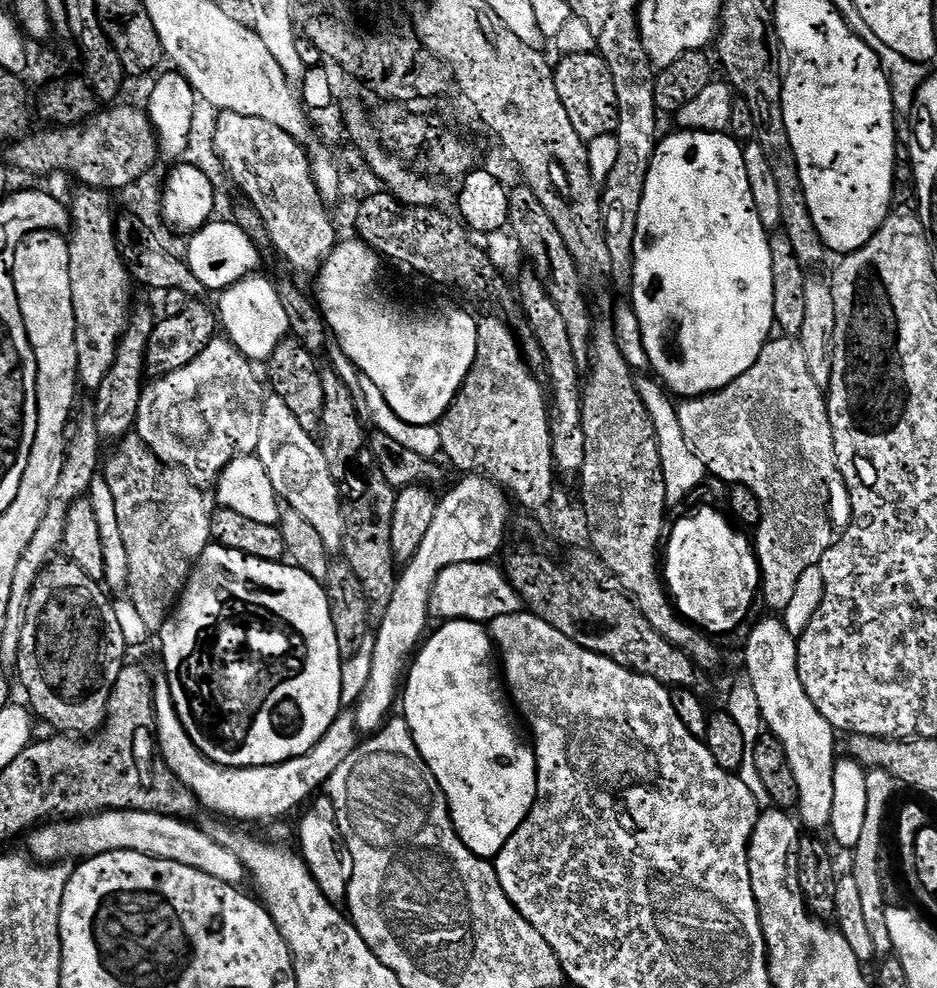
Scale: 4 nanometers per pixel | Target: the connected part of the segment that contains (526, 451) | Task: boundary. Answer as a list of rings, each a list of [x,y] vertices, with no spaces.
[[[488,316],[478,323],[478,350],[470,374],[462,382],[454,402],[446,410],[438,425],[442,434],[442,452],[464,474],[483,474],[496,481],[513,501],[524,508],[546,508],[551,502],[553,489],[558,484],[558,473],[552,462],[552,439],[550,438],[550,404],[545,389],[536,381],[537,373],[529,368],[520,351],[518,336],[508,329],[504,320]]]

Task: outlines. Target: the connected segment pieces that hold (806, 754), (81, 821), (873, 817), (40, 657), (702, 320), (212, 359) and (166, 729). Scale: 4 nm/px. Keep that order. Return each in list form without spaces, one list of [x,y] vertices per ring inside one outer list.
[[[783,619],[760,620],[752,628],[748,641],[744,644],[744,668],[746,678],[758,694],[758,706],[767,731],[782,742],[786,758],[790,758],[790,770],[794,770],[794,779],[798,781],[798,820],[805,829],[827,829],[832,822],[834,810],[834,770],[837,733],[818,714],[818,706],[810,702],[810,694],[798,678],[798,640],[786,630]]]
[[[114,810],[113,812],[97,812],[94,816],[82,816],[79,818],[64,818],[59,822],[44,822],[31,829],[27,833],[27,855],[31,859],[47,866],[57,862],[67,861],[67,856],[75,858],[87,858],[106,854],[114,850],[134,850],[138,854],[146,854],[150,858],[178,862],[182,866],[190,866],[194,870],[202,870],[202,874],[210,874],[210,878],[218,878],[227,884],[243,885],[246,873],[242,862],[226,846],[222,846],[207,832],[195,828],[192,822],[175,816],[163,816],[157,812],[135,812],[134,810]]]
[[[873,768],[866,778],[866,822],[862,826],[862,838],[858,838],[858,846],[851,853],[852,868],[850,874],[854,882],[858,882],[858,895],[862,901],[862,915],[866,927],[870,929],[870,939],[874,942],[877,954],[892,952],[890,929],[886,927],[886,910],[890,900],[884,897],[884,872],[880,869],[880,847],[884,844],[884,811],[898,789],[898,781],[890,773],[881,768]]]
[[[53,558],[49,561],[32,587],[14,672],[20,675],[20,684],[28,695],[27,703],[31,711],[39,719],[41,716],[50,727],[56,728],[52,730],[57,733],[88,738],[99,732],[106,723],[110,694],[126,663],[124,651],[130,648],[124,641],[122,626],[118,626],[118,614],[113,601],[108,601],[107,594],[101,581],[90,578],[82,566],[67,558]]]
[[[676,130],[673,133],[673,136],[668,136],[665,140],[663,137],[657,143],[646,178],[646,190],[642,194],[642,206],[638,210],[630,307],[638,314],[638,326],[642,326],[642,346],[646,346],[646,355],[650,358],[650,369],[655,379],[659,380],[673,397],[691,398],[705,396],[708,392],[717,392],[730,386],[734,378],[742,378],[742,374],[746,374],[746,370],[750,370],[750,366],[758,362],[758,354],[762,354],[762,350],[768,345],[776,322],[774,266],[770,262],[770,232],[762,226],[762,218],[758,218],[758,210],[754,206],[754,194],[750,194],[750,178],[746,178],[746,162],[741,141],[723,132]]]
[[[227,338],[211,340],[182,370],[153,379],[144,389],[138,402],[138,412],[134,425],[135,435],[148,444],[163,464],[169,468],[180,468],[191,476],[195,484],[211,485],[221,470],[234,458],[250,456],[258,446],[258,434],[262,434],[262,410],[266,399],[266,388],[256,377],[253,361],[247,360]]]
[[[160,674],[155,677],[154,695],[156,698],[155,734],[160,757],[164,759],[168,769],[180,779],[182,786],[186,786],[193,792],[197,805],[201,809],[209,808],[210,811],[217,812],[220,816],[230,816],[234,820],[280,820],[283,816],[290,815],[296,807],[299,809],[301,806],[307,805],[327,785],[334,770],[338,770],[338,766],[342,766],[342,762],[346,762],[346,758],[350,758],[350,754],[362,740],[361,733],[356,727],[355,711],[344,710],[336,717],[330,730],[326,730],[322,739],[306,754],[302,754],[298,758],[270,766],[223,768],[222,765],[214,763],[210,758],[201,754],[198,746],[194,746],[194,742],[186,734],[172,701],[167,676]]]

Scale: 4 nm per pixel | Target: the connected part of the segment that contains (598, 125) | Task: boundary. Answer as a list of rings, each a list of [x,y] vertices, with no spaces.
[[[596,52],[590,54],[570,54],[560,56],[555,65],[558,98],[562,98],[562,106],[566,106],[566,114],[570,114],[570,122],[574,122],[574,130],[584,141],[602,138],[615,133],[620,121],[618,110],[618,94],[614,94],[614,78],[610,78],[610,66]]]

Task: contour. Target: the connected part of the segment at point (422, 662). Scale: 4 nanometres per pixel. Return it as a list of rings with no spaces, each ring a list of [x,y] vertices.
[[[449,620],[437,628],[440,629],[436,633],[433,631],[420,644],[407,669],[402,684],[402,719],[410,726],[414,742],[426,766],[430,766],[442,794],[446,794],[458,838],[462,838],[462,842],[466,842],[474,854],[484,860],[495,861],[502,846],[510,842],[514,830],[526,822],[536,801],[536,754],[533,745],[520,737],[512,721],[513,709],[498,675],[491,631],[485,625],[475,624],[473,620]]]

